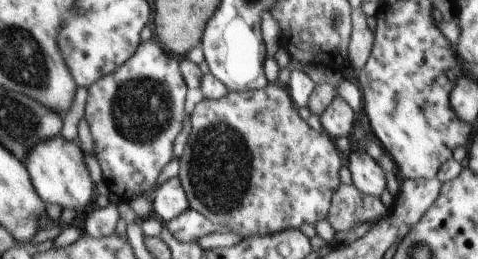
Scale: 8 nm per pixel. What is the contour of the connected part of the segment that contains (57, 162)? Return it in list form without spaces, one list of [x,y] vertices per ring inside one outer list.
[[[56,135],[37,142],[37,145],[26,153],[23,162],[38,196],[45,204],[58,204],[63,209],[73,208],[77,212],[91,201],[96,184],[88,173],[84,153],[79,145],[78,141],[69,141],[62,135]]]

